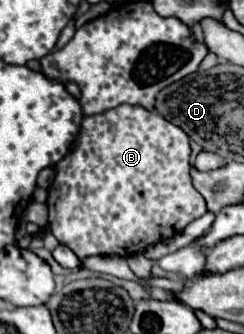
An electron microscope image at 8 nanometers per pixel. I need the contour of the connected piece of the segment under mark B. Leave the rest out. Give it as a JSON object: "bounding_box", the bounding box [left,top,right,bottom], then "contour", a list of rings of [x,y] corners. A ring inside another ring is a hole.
{"bounding_box":[46,104,206,258],"contour":[[[130,104],[84,118],[80,126],[68,154],[56,164],[56,176],[48,188],[46,200],[50,212],[48,230],[78,258],[94,254],[128,256],[130,252],[142,252],[150,244],[176,236],[186,224],[206,214],[204,198],[192,190],[192,178],[188,178],[190,144],[184,130],[158,112],[148,112],[142,106]]]}

